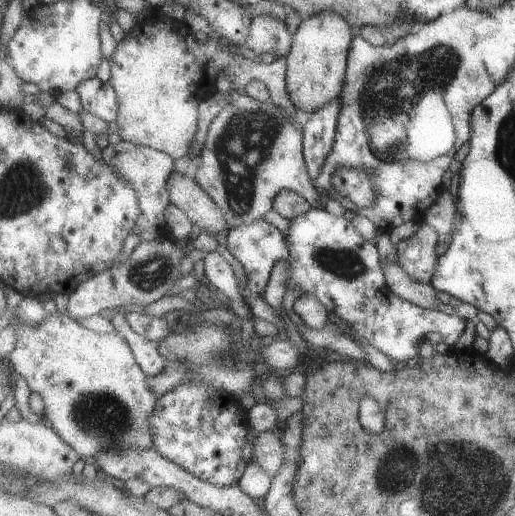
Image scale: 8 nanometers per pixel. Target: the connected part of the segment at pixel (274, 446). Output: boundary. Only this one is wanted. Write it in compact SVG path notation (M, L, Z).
M282 419L276 432L261 433L255 440L255 460L271 477L277 475L286 462L286 446L282 442L282 432L284 432L285 427L285 421Z

